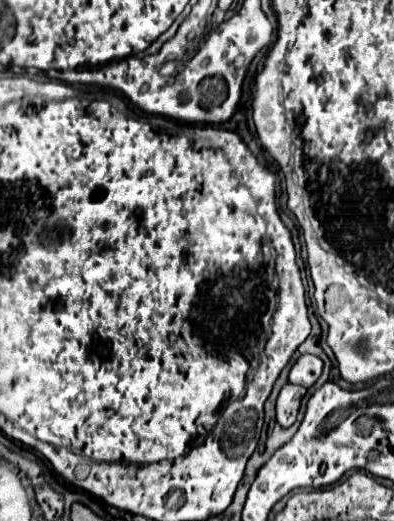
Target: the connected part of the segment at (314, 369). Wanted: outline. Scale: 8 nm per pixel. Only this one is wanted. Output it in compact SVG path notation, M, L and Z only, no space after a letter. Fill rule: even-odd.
M303 354L293 364L293 368L289 372L289 382L309 388L309 386L313 386L317 382L317 378L321 376L321 370L323 370L323 360L319 356Z

